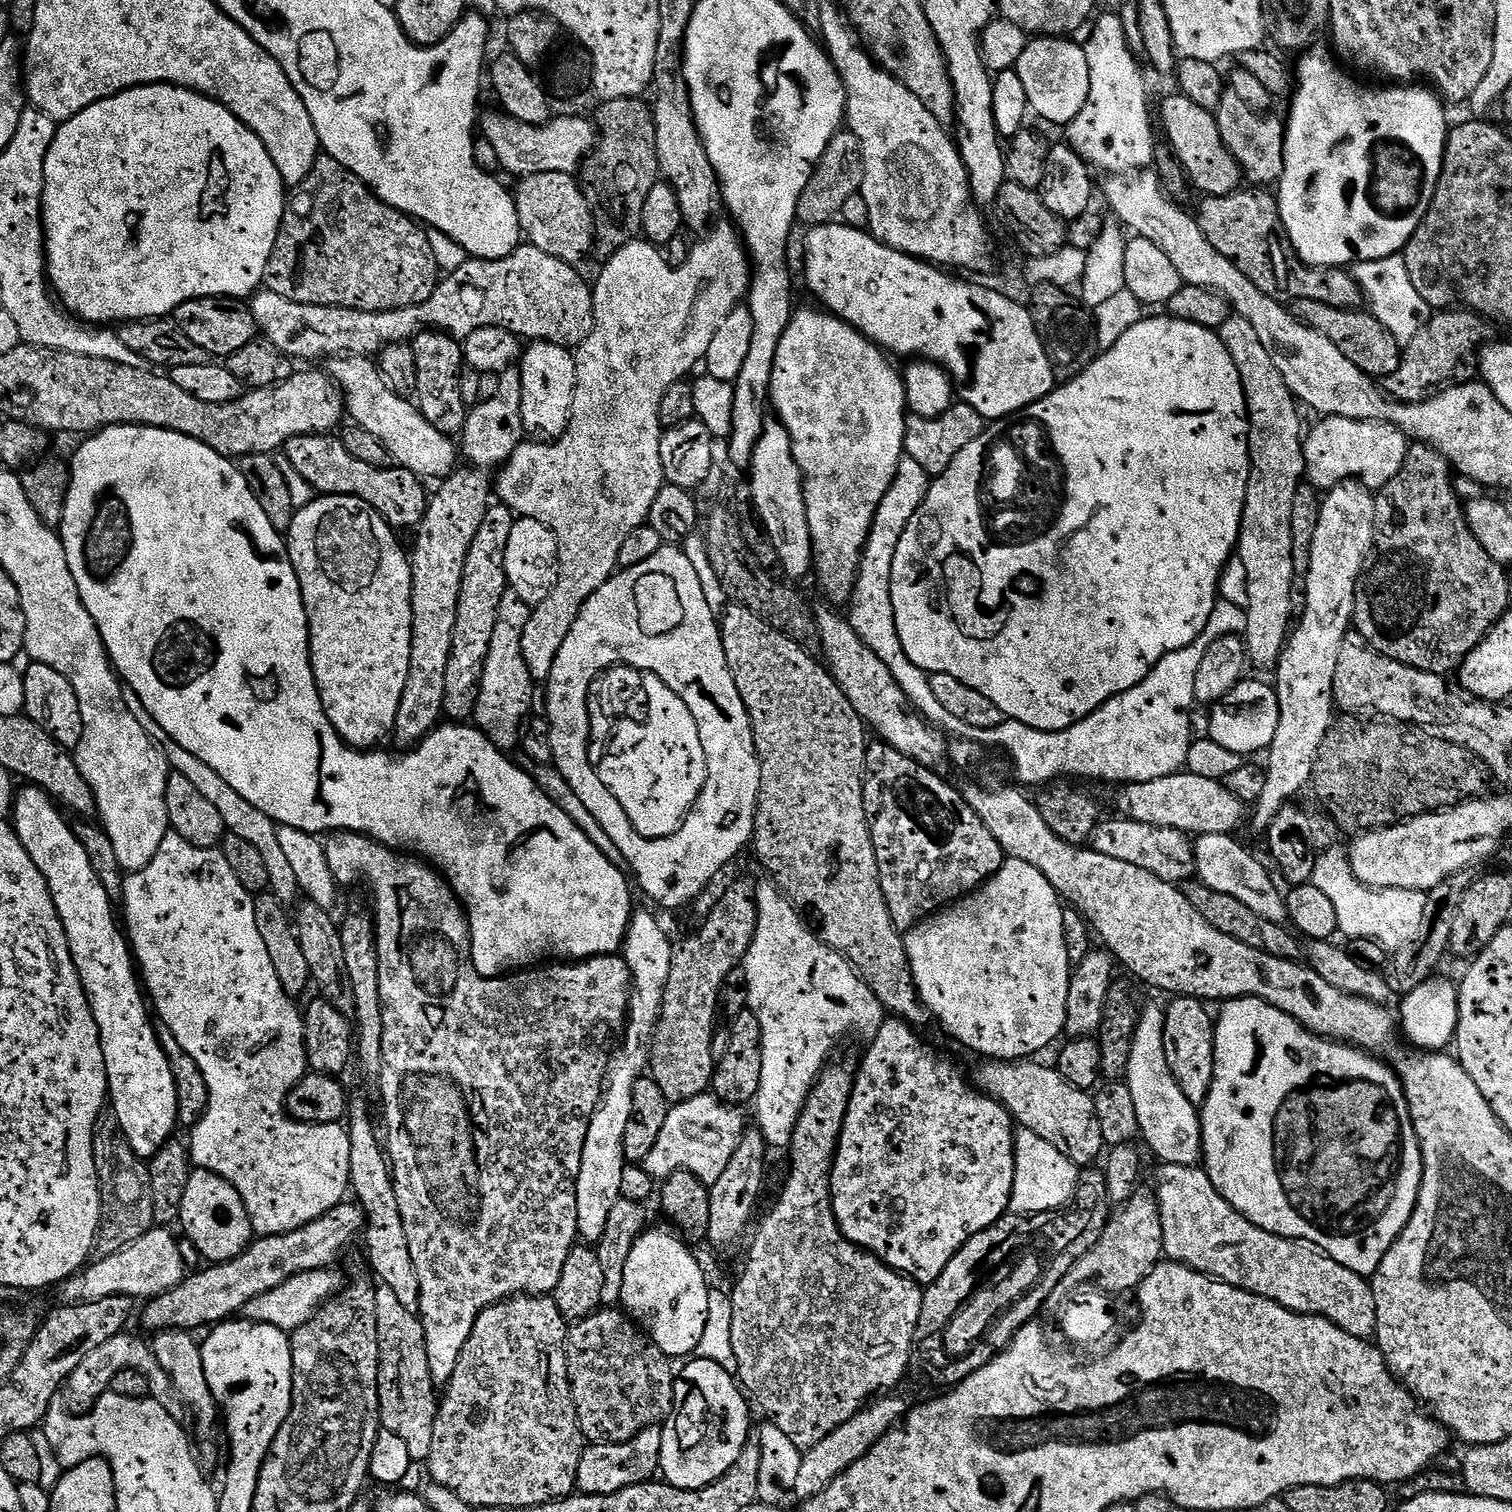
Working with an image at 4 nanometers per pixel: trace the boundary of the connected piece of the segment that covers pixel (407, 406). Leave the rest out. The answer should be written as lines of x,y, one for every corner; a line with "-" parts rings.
341,356
327,361
326,371
344,397
344,406
351,423
362,426
390,450
393,461
399,467
410,470
416,476
427,478
451,476
458,467
458,444
451,435
441,432
426,420
419,407
411,399
389,388
380,374
377,361
367,356

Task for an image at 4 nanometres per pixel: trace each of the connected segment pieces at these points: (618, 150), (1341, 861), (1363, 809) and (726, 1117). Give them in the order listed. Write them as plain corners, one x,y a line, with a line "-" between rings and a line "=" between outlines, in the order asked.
614,98
599,105
601,108
594,115
598,143
592,155
578,169
580,189
592,211
592,225
596,227
594,252
600,258
613,256
641,235
642,206
646,203
646,194
650,194
652,187
661,179
658,154
654,150
654,118
651,107
644,102
640,98
=
1343,847
1328,848
1325,852
1323,849
1317,855
1310,883
1322,890
1330,902
1334,902
1334,914
1338,914
1338,932
1341,937
1373,940
1386,950
1395,950
1415,937
1418,926
1425,923
1425,893
1397,888
1367,888
1360,884
1352,872
1347,851
=
1345,715
1333,723
1329,732
1322,740
1316,761
1314,762
1310,788
1316,791
1317,798
1328,807
1328,812
1332,815
1333,822
1342,831
1359,834
1362,832
1371,832
1373,828
1388,828
1392,824
1399,824
1401,820
1409,820
1412,816
1420,816
1424,812
1434,812
1441,808
1453,808
1455,804
1461,804
1464,800
1475,800
1489,791
1488,780
1490,781
1488,769
1481,764
1480,759
1470,749
1445,740
1439,734
1433,734
1431,731
1425,730
1420,726
1389,722
1383,718
1361,718
1359,716
=
715,1094
673,1103
668,1109
666,1126
662,1126
642,1167
660,1182
675,1172
692,1172
703,1184
711,1186
722,1178
730,1158
734,1158
734,1150
738,1150
738,1142
742,1142
746,1121
740,1112
743,1111
737,1105
726,1104

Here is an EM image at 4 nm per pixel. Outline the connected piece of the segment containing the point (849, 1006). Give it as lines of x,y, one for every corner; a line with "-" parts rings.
761,883
756,889
758,926
754,930
754,938
750,942
750,950
744,956
742,967
748,991
747,1011
754,1013
758,1018
758,1026
762,1026
762,1086
758,1086
754,1101
755,1123
762,1130
769,1149
776,1150
787,1149
791,1145
798,1118
808,1101
810,1090
829,1063
828,1055
831,1054
832,1047
847,1032
857,1032
865,1038
876,1036
884,1025
886,1013
874,990
870,990
868,983
852,967
848,958
824,944
806,923
803,915
797,912
787,895
775,883
767,883

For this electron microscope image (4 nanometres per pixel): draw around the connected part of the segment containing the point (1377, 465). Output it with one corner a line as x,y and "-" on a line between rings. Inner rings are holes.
1326,416
1317,419
1312,429
1307,429
1304,436
1304,474
1307,483
1317,490
1327,490
1342,484
1346,480
1354,480
1369,490
1379,490
1402,470
1402,462
1410,447
1409,437
1392,424
1381,424
1378,420
1351,420
1341,416

